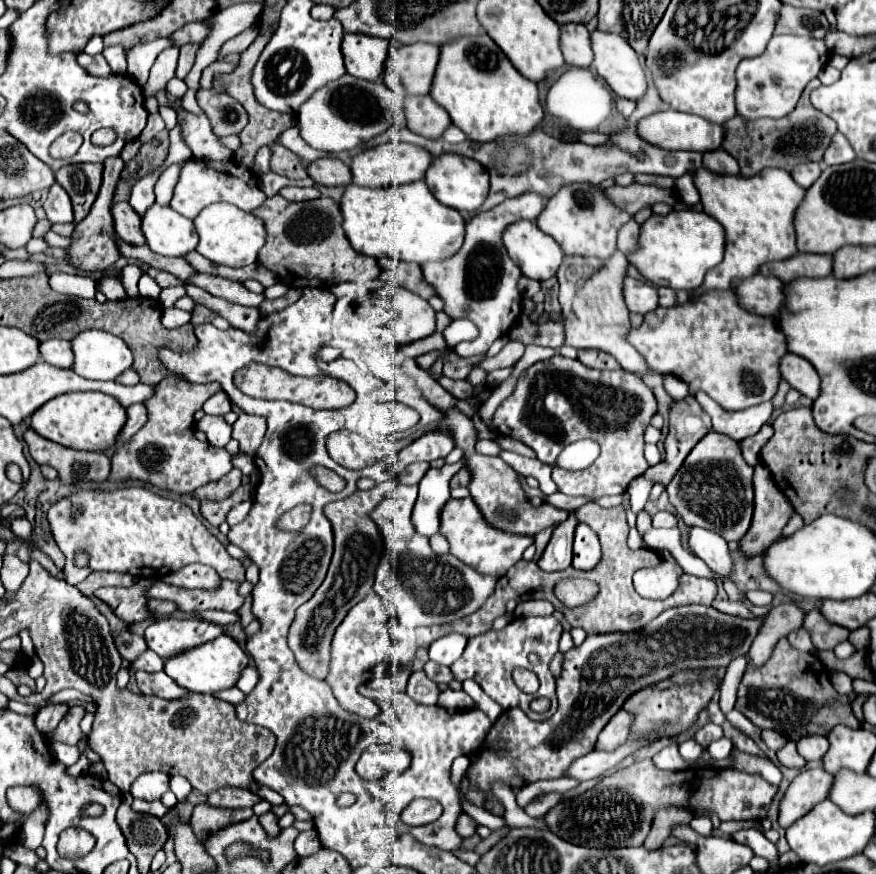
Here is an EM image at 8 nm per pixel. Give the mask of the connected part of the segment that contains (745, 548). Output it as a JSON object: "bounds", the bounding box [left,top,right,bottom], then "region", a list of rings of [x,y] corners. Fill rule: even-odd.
{"bounds":[739,463,793,559],"region":[[[763,463],[755,465],[753,481],[755,481],[753,525],[749,527],[749,533],[745,533],[745,537],[739,541],[739,549],[747,559],[761,555],[769,547],[769,543],[781,537],[781,531],[793,513],[791,503],[777,489],[767,465]]]}

